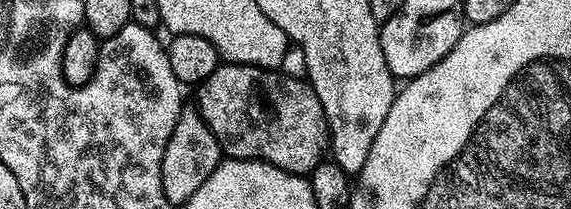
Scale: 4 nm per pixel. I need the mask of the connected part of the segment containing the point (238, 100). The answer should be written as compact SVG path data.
M222 62L196 88L195 106L203 121L215 133L222 152L231 159L259 159L292 175L308 176L320 165L329 151L329 125L323 105L312 83L293 75L280 75L277 69L252 67L246 63Z

